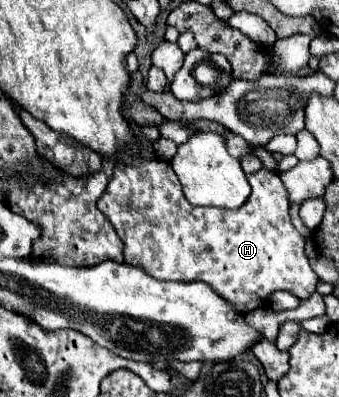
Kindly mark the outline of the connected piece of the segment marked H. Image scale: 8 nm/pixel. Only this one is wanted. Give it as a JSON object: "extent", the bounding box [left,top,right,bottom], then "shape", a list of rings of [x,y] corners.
{"extent":[98,160,320,314],"shape":[[[138,160],[136,164],[118,164],[114,176],[108,182],[104,196],[98,200],[98,210],[112,222],[118,236],[124,242],[124,262],[146,270],[150,276],[166,282],[206,282],[218,296],[228,300],[236,312],[246,314],[268,304],[268,298],[276,290],[288,290],[300,300],[310,298],[320,278],[312,270],[308,256],[304,254],[304,236],[292,226],[288,216],[288,196],[282,188],[282,180],[276,172],[260,168],[248,174],[252,194],[236,208],[196,208],[192,206],[178,184],[168,160]]]}

